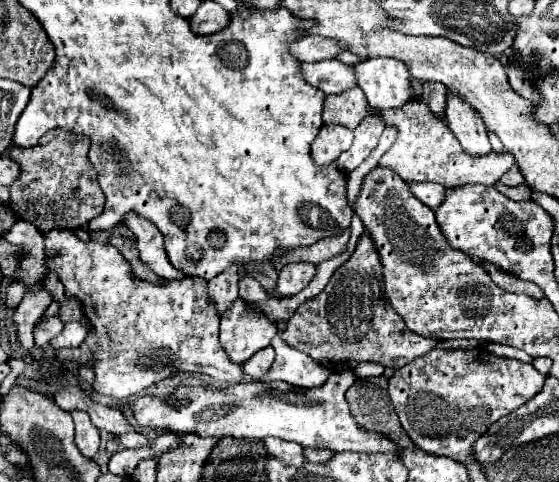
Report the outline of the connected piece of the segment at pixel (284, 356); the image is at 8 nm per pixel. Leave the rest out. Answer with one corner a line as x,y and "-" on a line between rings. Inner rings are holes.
276,321
278,333
270,343
276,351
276,361
264,379
268,379
268,381
278,379
278,381
286,381
286,383
296,385
296,387
318,387
318,385
322,385
328,379
330,371
326,367
318,365
316,361
306,361
308,357
304,353
290,349
290,345
284,343
282,333
284,333
286,325
288,325
288,321

